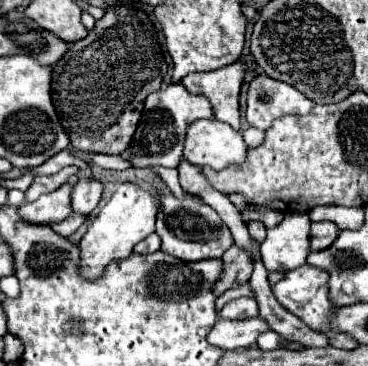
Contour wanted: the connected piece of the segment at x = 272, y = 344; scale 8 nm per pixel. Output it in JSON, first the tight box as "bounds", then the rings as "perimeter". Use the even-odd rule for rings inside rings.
{"bounds":[257,330,281,350],"perimeter":[[[269,330],[257,338],[257,346],[261,350],[275,350],[275,348],[279,348],[279,340],[281,340],[281,336]]]}

